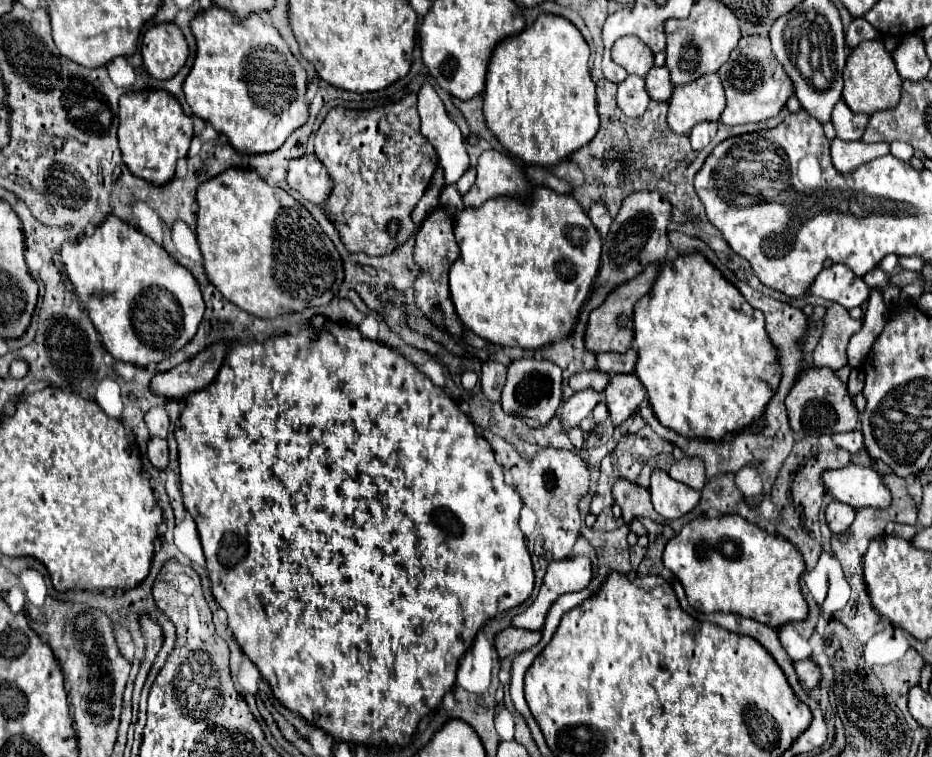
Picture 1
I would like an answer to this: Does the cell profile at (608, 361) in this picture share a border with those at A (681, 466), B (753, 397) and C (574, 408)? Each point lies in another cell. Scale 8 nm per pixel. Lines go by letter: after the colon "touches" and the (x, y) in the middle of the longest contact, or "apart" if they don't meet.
A: apart
B: touches (637, 358)
C: apart

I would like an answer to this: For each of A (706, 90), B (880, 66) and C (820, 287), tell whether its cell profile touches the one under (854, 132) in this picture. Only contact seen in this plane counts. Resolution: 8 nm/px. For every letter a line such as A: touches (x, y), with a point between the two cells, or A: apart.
A: apart
B: touches (852, 110)
C: apart

